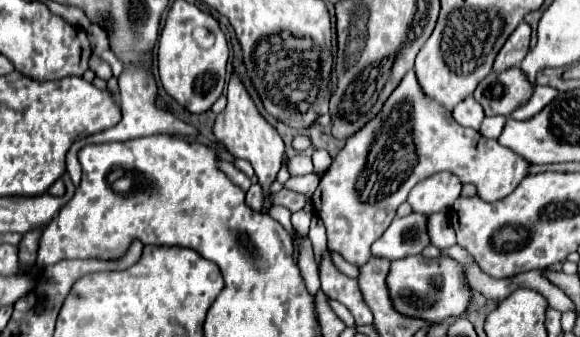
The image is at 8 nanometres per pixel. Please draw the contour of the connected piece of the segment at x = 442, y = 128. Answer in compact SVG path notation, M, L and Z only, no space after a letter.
M409 70L377 118L369 120L365 128L347 140L331 168L321 176L311 204L327 228L327 248L339 252L351 264L363 266L371 256L371 244L387 230L399 204L407 200L409 190L423 178L449 170L459 176L461 184L473 184L477 196L485 202L497 202L529 176L529 166L525 158L513 154L497 140L459 126L445 106L421 94L415 70Z

